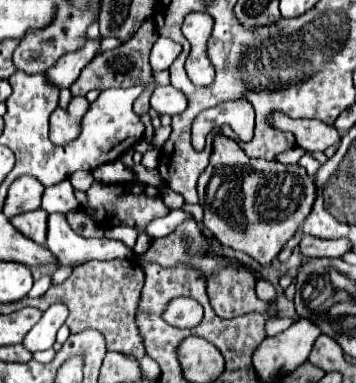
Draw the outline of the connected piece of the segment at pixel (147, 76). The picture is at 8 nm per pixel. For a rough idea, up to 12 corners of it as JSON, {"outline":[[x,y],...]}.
{"outline":[[147,18],[137,34],[89,62],[71,94],[155,90],[149,54],[159,38]]}

